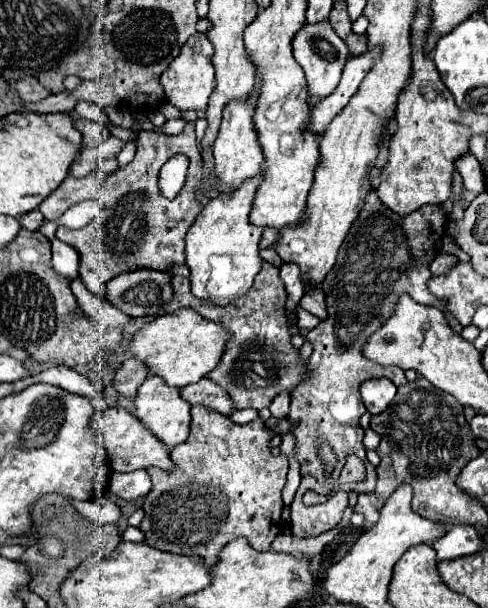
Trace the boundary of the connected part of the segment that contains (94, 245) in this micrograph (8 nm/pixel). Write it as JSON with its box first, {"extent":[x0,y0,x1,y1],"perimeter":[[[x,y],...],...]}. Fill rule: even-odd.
{"extent":[38,124,212,300],"perimeter":[[[186,124],[186,128],[176,136],[140,130],[136,142],[136,156],[126,168],[116,170],[104,180],[96,180],[96,174],[90,174],[86,178],[68,176],[38,206],[38,210],[44,214],[46,220],[58,220],[72,204],[78,204],[82,200],[96,200],[100,204],[100,212],[84,228],[68,230],[66,226],[58,226],[56,238],[78,250],[80,280],[92,296],[106,300],[106,284],[114,276],[134,272],[138,268],[168,270],[174,264],[186,264],[184,238],[196,216],[202,212],[202,198],[206,196],[206,192],[202,190],[202,180],[208,180],[210,184],[210,172],[212,170],[206,168],[202,154],[196,146],[194,124]],[[170,152],[182,152],[190,158],[188,178],[176,200],[166,200],[158,190],[158,172],[170,158]]]}

